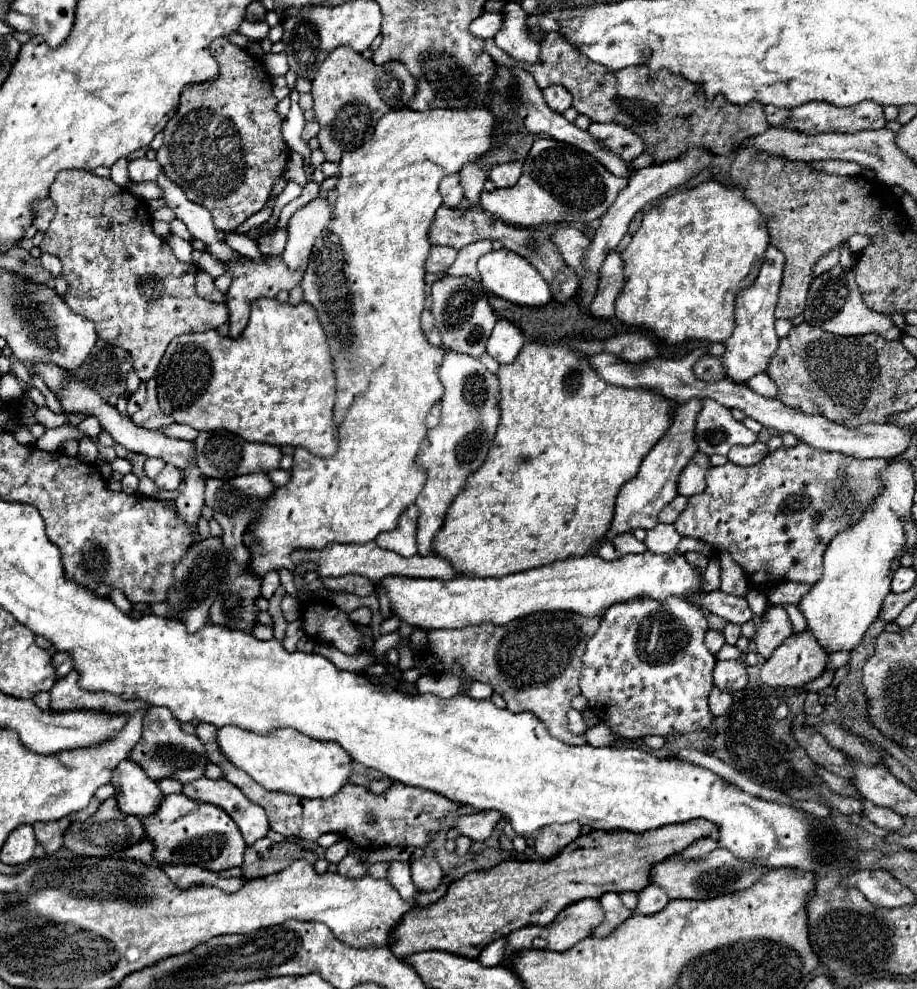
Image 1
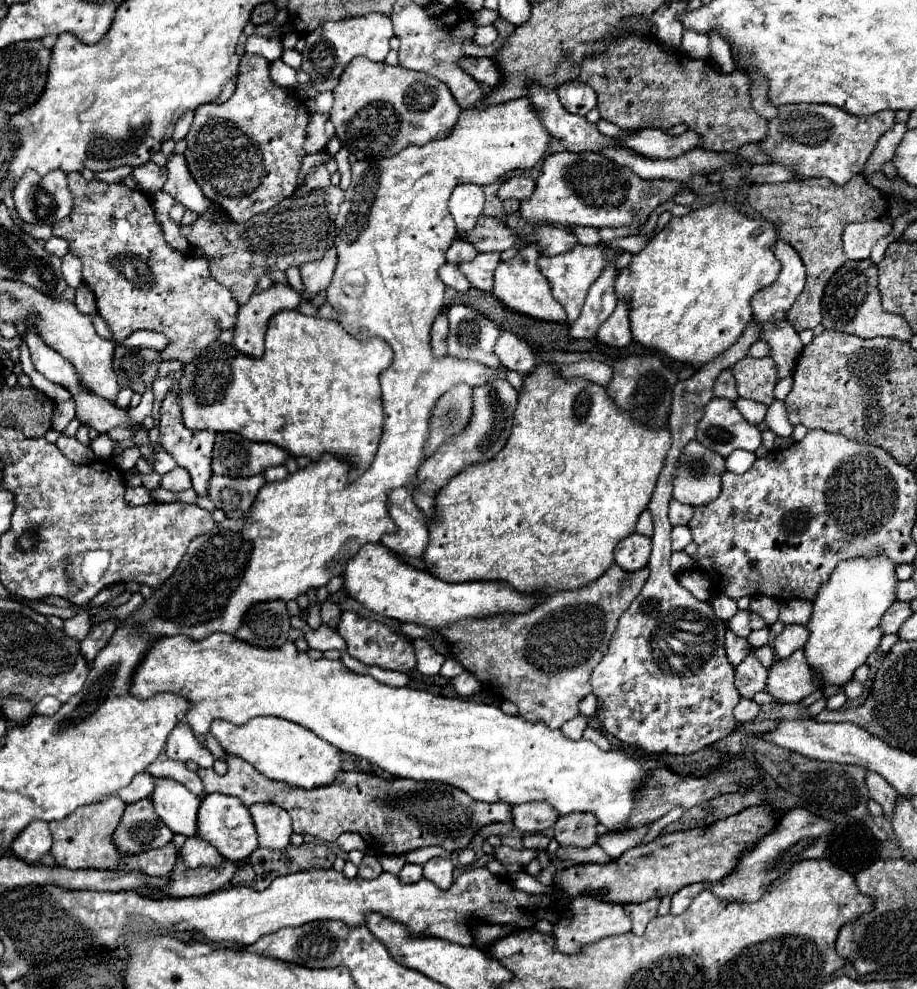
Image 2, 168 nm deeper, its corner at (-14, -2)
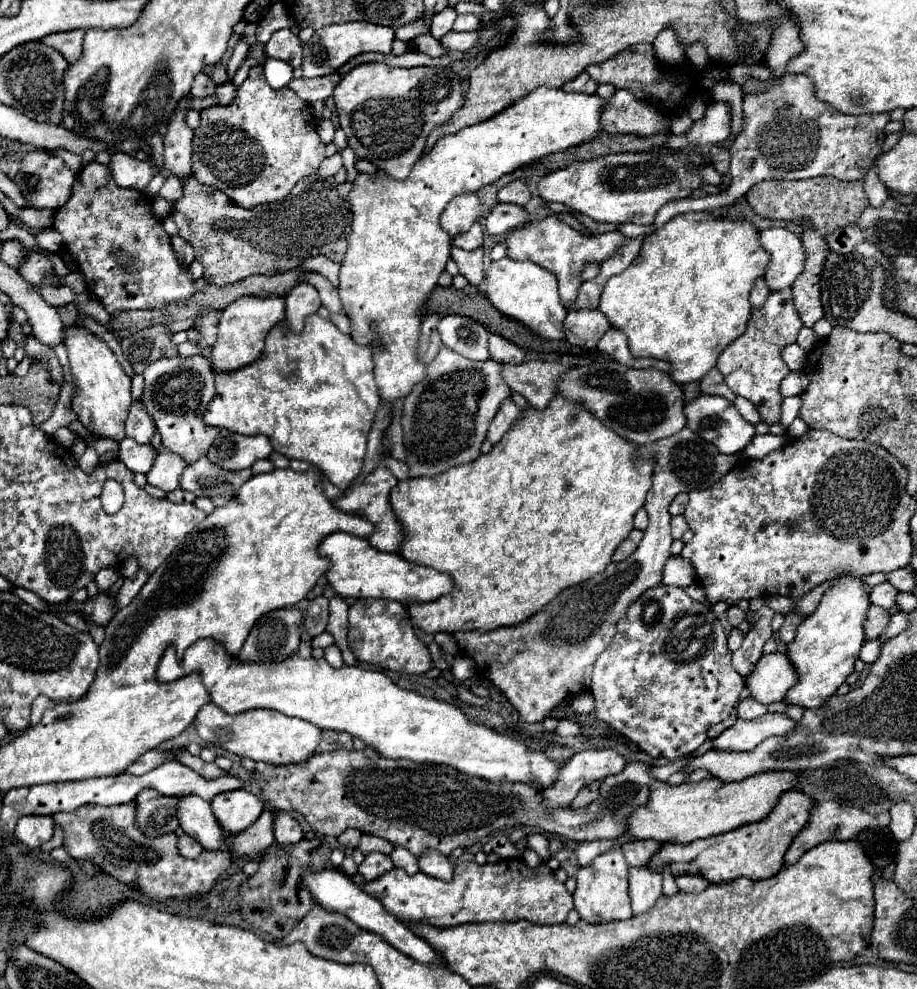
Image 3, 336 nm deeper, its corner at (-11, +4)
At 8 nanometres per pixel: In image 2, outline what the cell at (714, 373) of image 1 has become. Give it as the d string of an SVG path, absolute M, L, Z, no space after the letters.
M723 370L717 380L715 380L715 386L713 386L713 396L715 398L727 398L731 402L735 402L739 398L737 394L737 384L735 384L735 378L731 374L731 370Z

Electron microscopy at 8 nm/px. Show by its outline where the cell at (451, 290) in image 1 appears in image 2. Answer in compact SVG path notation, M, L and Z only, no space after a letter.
M451 306L449 316L449 338L447 354L459 360L473 360L487 366L499 366L499 358L493 346L501 330L471 306Z

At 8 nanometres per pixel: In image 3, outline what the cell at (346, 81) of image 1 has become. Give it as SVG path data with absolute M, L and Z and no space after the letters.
M368 62L352 68L338 82L332 96L340 118L340 128L348 136L348 146L356 152L356 156L378 164L392 178L408 176L412 164L418 160L418 156L424 150L430 130L440 124L446 124L464 102L460 78L448 68L430 68L430 66L390 68L380 62Z

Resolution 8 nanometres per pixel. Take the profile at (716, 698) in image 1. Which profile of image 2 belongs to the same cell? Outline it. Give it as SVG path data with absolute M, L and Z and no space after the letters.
M741 698L741 702L735 706L735 720L737 722L751 722L761 714L761 706L755 704L749 698Z

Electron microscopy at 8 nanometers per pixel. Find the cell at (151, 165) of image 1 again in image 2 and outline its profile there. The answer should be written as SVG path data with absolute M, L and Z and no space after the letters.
M145 162L143 166L133 168L131 176L133 176L137 188L141 192L145 192L147 196L151 196L151 194L155 194L155 192L159 192L163 188L165 178L167 178L167 170L153 164L153 162Z

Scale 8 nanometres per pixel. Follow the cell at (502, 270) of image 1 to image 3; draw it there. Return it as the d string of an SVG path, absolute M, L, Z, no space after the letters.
M502 258L490 262L486 284L488 284L486 288L488 300L502 314L516 318L518 322L524 322L528 328L546 336L548 340L564 338L564 318L568 310L560 304L556 276L552 276L548 270L532 262L516 262L510 258Z

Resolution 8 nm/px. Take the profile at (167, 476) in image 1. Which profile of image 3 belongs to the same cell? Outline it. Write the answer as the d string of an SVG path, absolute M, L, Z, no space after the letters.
M166 450L158 452L150 472L146 474L148 484L158 486L164 492L176 490L176 488L180 488L180 476L184 472L184 466L186 466L186 462L178 454L172 454Z

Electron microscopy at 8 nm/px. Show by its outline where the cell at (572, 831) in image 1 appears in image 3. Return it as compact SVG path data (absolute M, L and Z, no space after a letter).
M582 788L580 792L578 792L578 796L572 800L572 804L570 804L570 808L584 808L584 806L588 806L590 802L594 802L598 798L598 790L596 788Z

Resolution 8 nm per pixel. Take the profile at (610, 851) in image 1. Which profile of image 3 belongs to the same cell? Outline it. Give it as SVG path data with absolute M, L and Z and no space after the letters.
M788 790L778 798L776 806L766 818L744 824L726 834L694 840L688 844L672 844L672 842L660 844L658 852L652 854L646 866L652 872L664 872L666 868L670 868L674 876L700 874L710 884L726 884L740 876L746 876L752 880L768 878L782 868L782 856L788 850L792 836L796 836L796 832L804 828L804 824L808 822L808 808L812 808L812 804L814 800L810 796Z

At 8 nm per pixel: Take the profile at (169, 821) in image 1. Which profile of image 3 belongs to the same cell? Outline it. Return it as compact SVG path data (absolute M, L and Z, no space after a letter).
M244 788L222 792L214 796L210 804L220 828L228 834L244 832L260 818L264 810L264 802Z

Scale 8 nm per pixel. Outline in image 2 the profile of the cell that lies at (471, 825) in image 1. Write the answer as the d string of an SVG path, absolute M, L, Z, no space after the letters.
M529 802L523 806L513 806L513 824L517 830L523 834L533 834L533 832L545 832L553 828L557 822L559 814L547 806L547 802Z

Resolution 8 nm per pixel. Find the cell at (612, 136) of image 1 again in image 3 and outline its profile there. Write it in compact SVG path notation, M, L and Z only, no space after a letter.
M714 102L704 118L694 122L684 134L666 134L666 148L684 150L690 146L714 146L730 136L730 108L726 102Z

